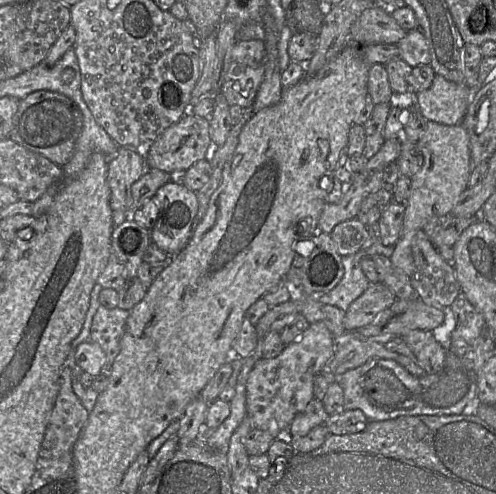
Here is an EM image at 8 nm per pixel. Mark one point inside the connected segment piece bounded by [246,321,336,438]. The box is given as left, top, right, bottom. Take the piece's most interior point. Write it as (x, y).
(277, 389)

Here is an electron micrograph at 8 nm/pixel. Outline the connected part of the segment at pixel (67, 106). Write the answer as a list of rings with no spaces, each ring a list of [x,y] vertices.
[[[39,90],[19,101],[9,139],[62,167],[72,158],[83,127],[83,115],[75,102],[57,92]]]

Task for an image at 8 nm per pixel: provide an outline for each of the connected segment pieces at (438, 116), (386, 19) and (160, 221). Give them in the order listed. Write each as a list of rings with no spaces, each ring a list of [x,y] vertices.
[[[435,74],[431,86],[413,94],[414,102],[428,121],[442,125],[460,125],[470,104],[472,92]]]
[[[373,6],[364,10],[350,29],[350,42],[360,46],[372,44],[398,44],[405,36],[404,30],[397,21],[383,8]]]
[[[172,181],[161,186],[153,200],[159,208],[150,239],[169,257],[180,252],[191,237],[191,227],[198,211],[197,194],[184,184]]]

